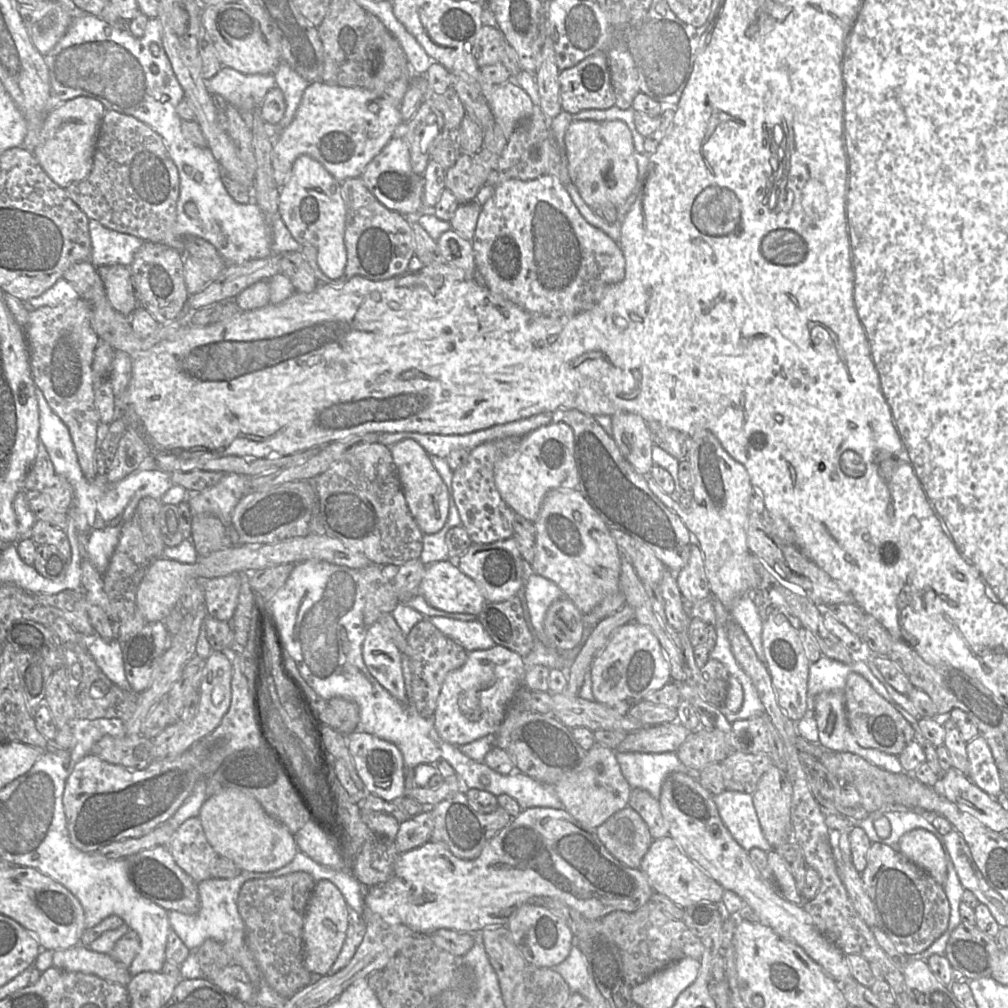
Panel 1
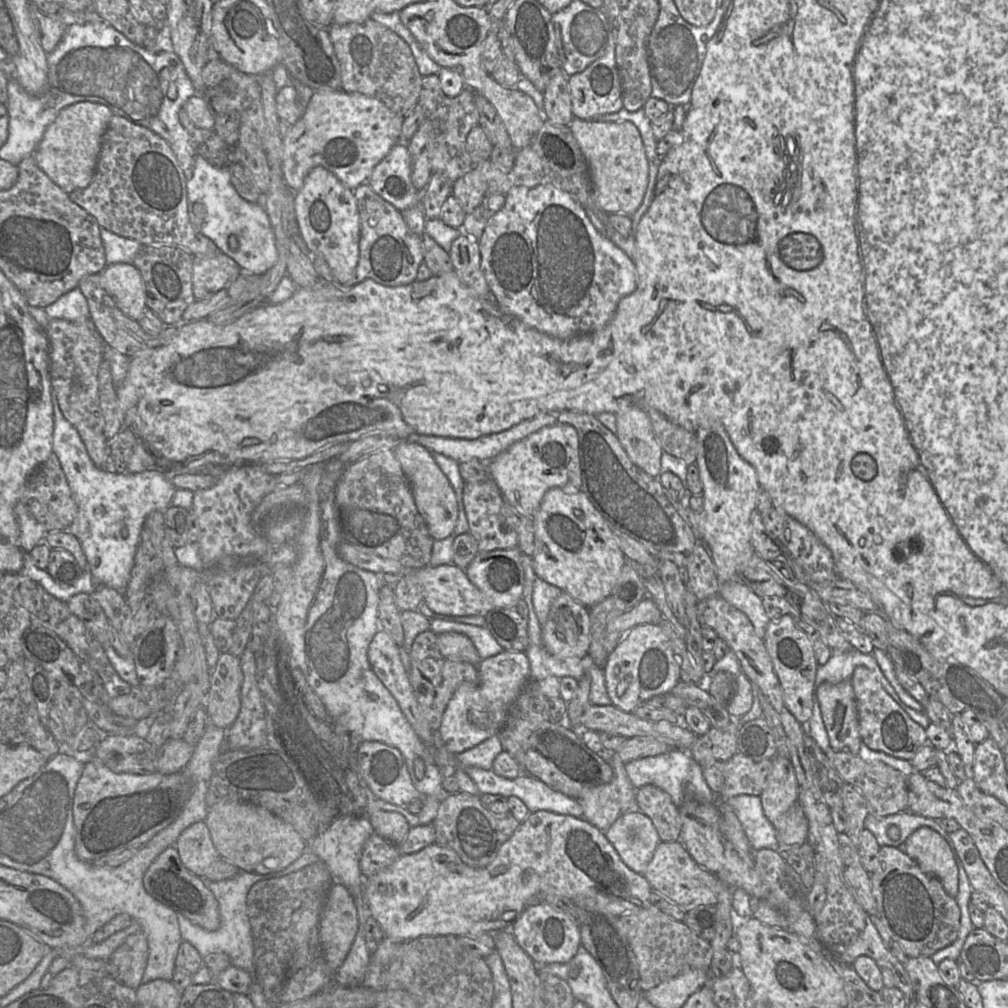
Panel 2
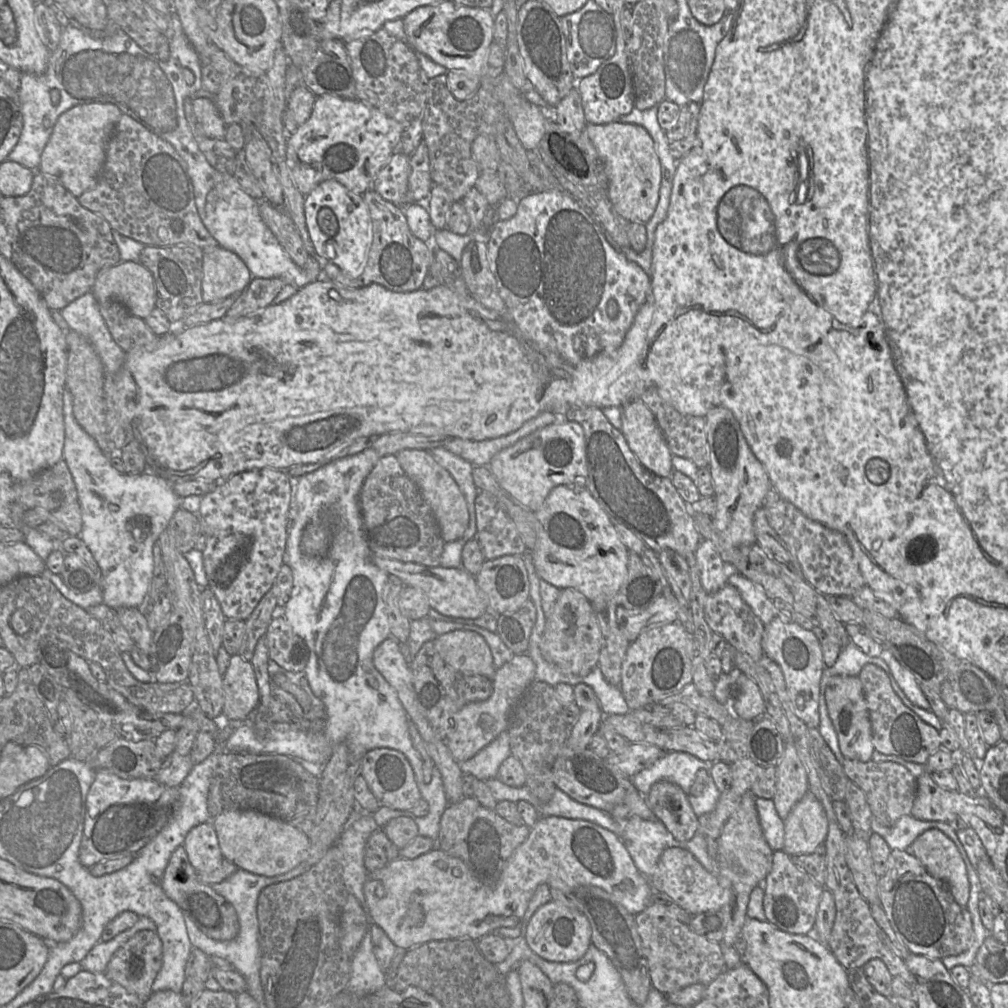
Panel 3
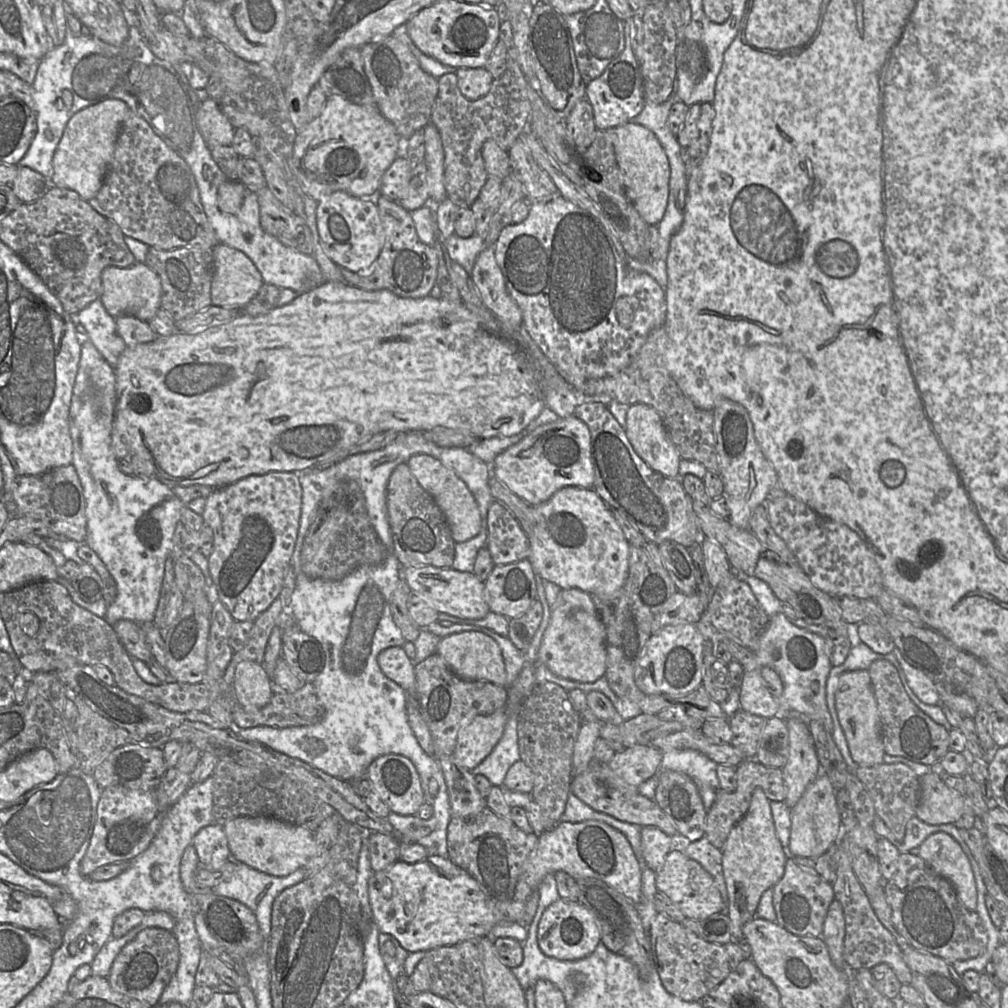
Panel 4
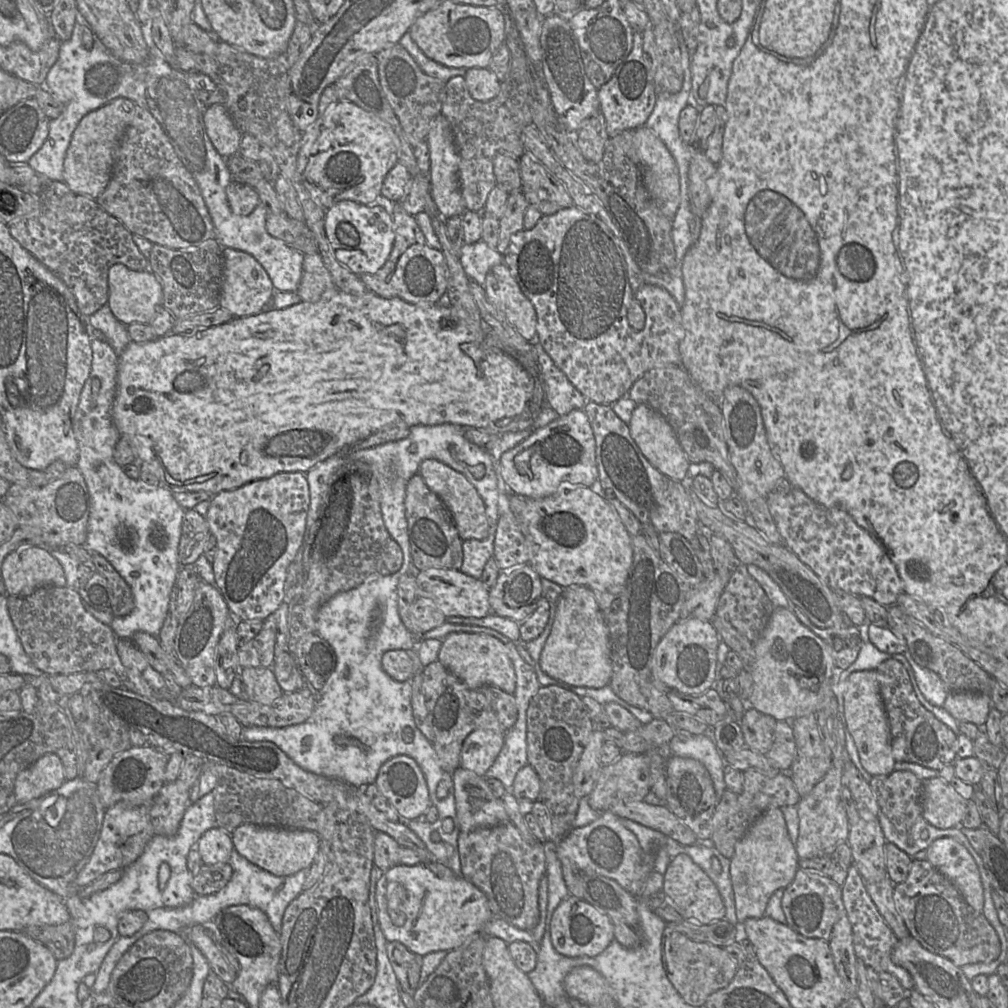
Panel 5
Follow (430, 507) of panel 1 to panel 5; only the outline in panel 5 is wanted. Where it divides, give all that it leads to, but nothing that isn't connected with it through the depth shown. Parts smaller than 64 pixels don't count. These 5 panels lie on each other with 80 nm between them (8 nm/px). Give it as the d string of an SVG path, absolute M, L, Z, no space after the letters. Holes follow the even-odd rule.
M425 459L421 462L418 474L427 487L440 497L452 514L459 536L463 541L469 539L482 540L489 534L489 523L485 505L475 487L461 473L436 460Z

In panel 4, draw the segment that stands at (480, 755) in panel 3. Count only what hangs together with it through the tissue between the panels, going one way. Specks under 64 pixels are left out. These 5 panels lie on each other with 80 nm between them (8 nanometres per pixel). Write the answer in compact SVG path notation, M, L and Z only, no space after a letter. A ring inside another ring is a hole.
M522 703L516 704L505 725L503 735L492 752L474 769L473 775L483 775L493 786L502 787L509 768L520 760L518 747L518 714Z

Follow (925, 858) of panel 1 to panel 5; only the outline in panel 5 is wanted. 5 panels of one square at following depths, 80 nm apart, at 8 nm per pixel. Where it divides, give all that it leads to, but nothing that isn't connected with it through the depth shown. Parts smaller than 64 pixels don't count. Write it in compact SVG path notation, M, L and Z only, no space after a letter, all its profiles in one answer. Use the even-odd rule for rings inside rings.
M951 837L934 840L926 849L927 861L960 891L976 911L984 908L984 888L979 869L963 844Z

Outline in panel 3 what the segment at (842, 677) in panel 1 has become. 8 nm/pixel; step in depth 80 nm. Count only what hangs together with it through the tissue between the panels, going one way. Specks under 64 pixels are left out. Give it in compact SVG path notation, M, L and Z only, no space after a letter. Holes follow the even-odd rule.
M853 643L843 647L835 664L826 667L820 681L820 695L824 695L825 688L831 678L835 676L858 676L866 664L875 664L889 674L888 665L880 658L865 654Z

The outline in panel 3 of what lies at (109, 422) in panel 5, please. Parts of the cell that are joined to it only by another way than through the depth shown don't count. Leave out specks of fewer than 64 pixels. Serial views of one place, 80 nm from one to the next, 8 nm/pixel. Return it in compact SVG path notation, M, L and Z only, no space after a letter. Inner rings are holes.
M92 292L75 299L61 311L52 310L52 317L63 330L68 331L70 327L90 342L106 375L119 372L126 354L111 336ZM65 389L63 395L65 441L63 460L73 477L82 515L80 539L98 563L102 577L103 603L113 610L139 608L147 599L154 570L153 548L160 534L167 529L175 511L180 508L180 497L165 478L147 471L141 474L118 472L110 463L96 441L80 426L73 415L73 397Z

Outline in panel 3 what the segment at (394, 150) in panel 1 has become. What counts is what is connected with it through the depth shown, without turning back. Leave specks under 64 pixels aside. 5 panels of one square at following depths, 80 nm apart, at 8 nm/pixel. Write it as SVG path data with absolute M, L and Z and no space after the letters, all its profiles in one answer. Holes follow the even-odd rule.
M397 150L378 172L373 182L373 191L377 192L386 201L397 206L405 206L409 173L409 157Z

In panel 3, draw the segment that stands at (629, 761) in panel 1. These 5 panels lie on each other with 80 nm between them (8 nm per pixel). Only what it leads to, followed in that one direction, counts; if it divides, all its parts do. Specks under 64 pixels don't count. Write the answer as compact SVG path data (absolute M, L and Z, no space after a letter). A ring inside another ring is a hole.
M683 751L664 752L650 767L634 775L631 781L643 796L646 796L652 785L658 781L664 780L678 785L688 795L693 811L700 817L715 808L721 794L709 775L713 763L714 761L704 761Z

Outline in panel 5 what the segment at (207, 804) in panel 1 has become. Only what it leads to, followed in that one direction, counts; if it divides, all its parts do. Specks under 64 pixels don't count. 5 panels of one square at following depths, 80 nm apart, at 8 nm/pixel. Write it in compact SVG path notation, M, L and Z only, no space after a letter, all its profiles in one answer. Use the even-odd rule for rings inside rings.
M242 824L231 833L234 849L251 863L276 876L290 876L308 868L318 850L317 832Z

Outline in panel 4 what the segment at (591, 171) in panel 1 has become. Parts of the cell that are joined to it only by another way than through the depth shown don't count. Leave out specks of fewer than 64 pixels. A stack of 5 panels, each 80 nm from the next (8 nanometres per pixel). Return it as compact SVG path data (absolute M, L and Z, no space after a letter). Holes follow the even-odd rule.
M633 122L602 132L613 143L629 199L647 224L659 224L667 208L670 180L669 161L660 141L651 130Z

